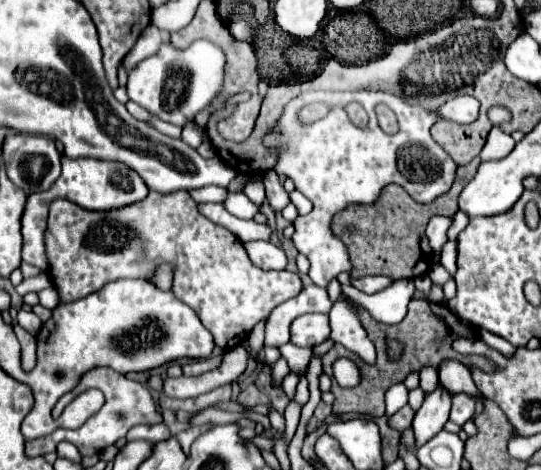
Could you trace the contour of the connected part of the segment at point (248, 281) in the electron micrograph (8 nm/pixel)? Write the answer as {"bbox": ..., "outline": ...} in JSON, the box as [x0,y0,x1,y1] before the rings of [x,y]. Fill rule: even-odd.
{"bbox":[45,191,303,351],"outline":[[[149,191],[143,201],[125,205],[121,209],[111,211],[87,211],[67,199],[55,199],[49,209],[49,227],[45,233],[47,243],[47,257],[49,257],[49,275],[53,285],[59,291],[63,303],[77,301],[87,297],[89,293],[99,291],[103,285],[117,281],[117,279],[133,279],[133,277],[149,277],[157,265],[173,263],[175,265],[175,279],[173,279],[173,293],[177,299],[187,303],[203,321],[203,325],[213,333],[215,345],[223,351],[241,345],[247,333],[271,313],[277,305],[297,295],[303,285],[299,275],[289,271],[261,271],[257,269],[243,243],[225,227],[215,225],[205,215],[197,211],[197,203],[191,199],[187,191],[177,193],[157,193]]]}

